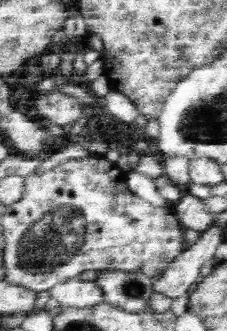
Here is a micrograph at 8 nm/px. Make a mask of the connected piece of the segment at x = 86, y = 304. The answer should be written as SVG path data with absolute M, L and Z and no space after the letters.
M78 278L57 286L50 292L51 298L57 300L63 307L91 308L95 304L101 304L105 297L101 286L95 281L83 282Z

